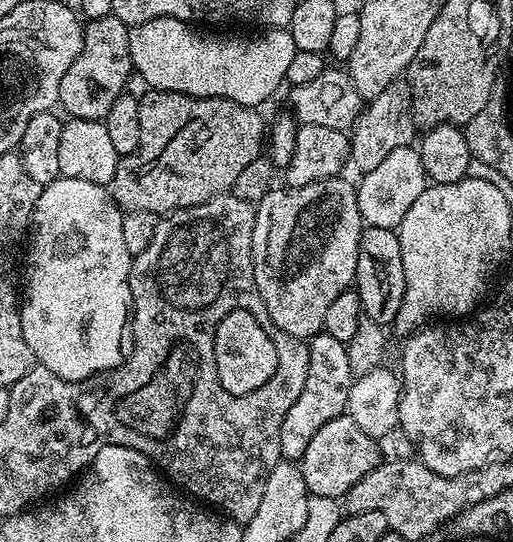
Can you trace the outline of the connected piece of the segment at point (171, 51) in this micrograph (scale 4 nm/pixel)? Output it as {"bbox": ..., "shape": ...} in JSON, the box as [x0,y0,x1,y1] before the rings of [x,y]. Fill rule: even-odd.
{"bbox":[130,16,296,108],"shape":[[[171,16],[152,18],[137,25],[130,34],[130,62],[135,73],[147,80],[151,89],[160,92],[183,92],[189,96],[219,96],[240,102],[249,108],[258,108],[283,86],[288,66],[296,51],[292,34],[286,28],[267,28],[259,36],[205,36],[197,32],[193,23]]]}

